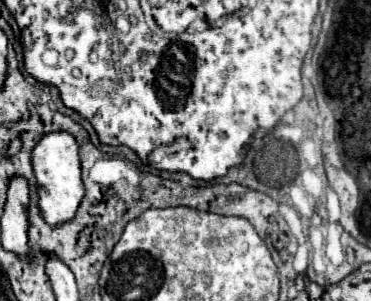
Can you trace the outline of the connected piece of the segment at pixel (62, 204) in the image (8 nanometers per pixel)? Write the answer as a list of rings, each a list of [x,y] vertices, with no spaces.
[[[48,133],[42,141],[34,147],[32,165],[38,179],[38,193],[40,193],[40,209],[42,217],[48,225],[58,227],[68,223],[76,217],[80,201],[84,197],[82,185],[82,171],[80,171],[80,157],[78,157],[78,143],[70,133]]]

